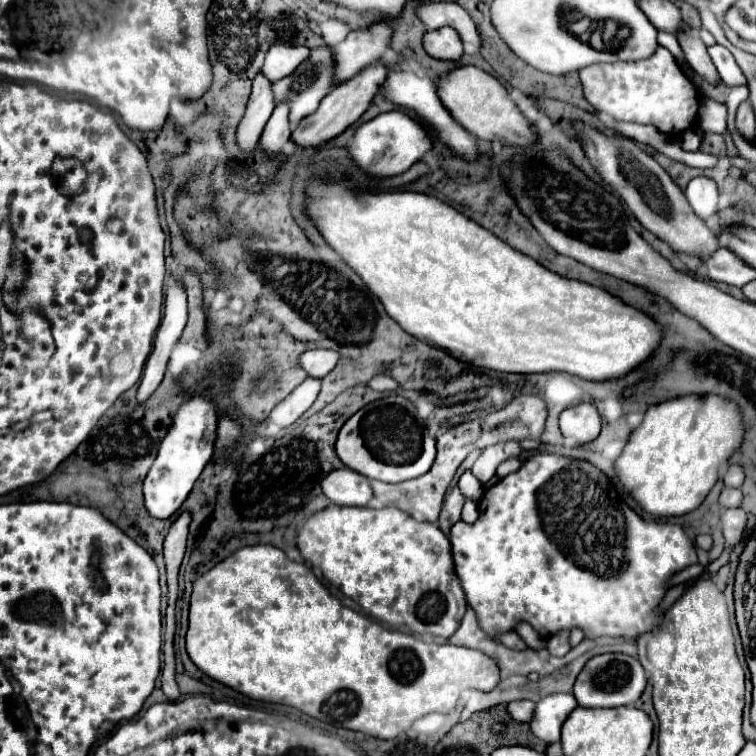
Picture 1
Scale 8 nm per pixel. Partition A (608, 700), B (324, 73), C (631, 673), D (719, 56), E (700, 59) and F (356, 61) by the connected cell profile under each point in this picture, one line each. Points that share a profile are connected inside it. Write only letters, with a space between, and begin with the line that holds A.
A C
B
D
E
F

